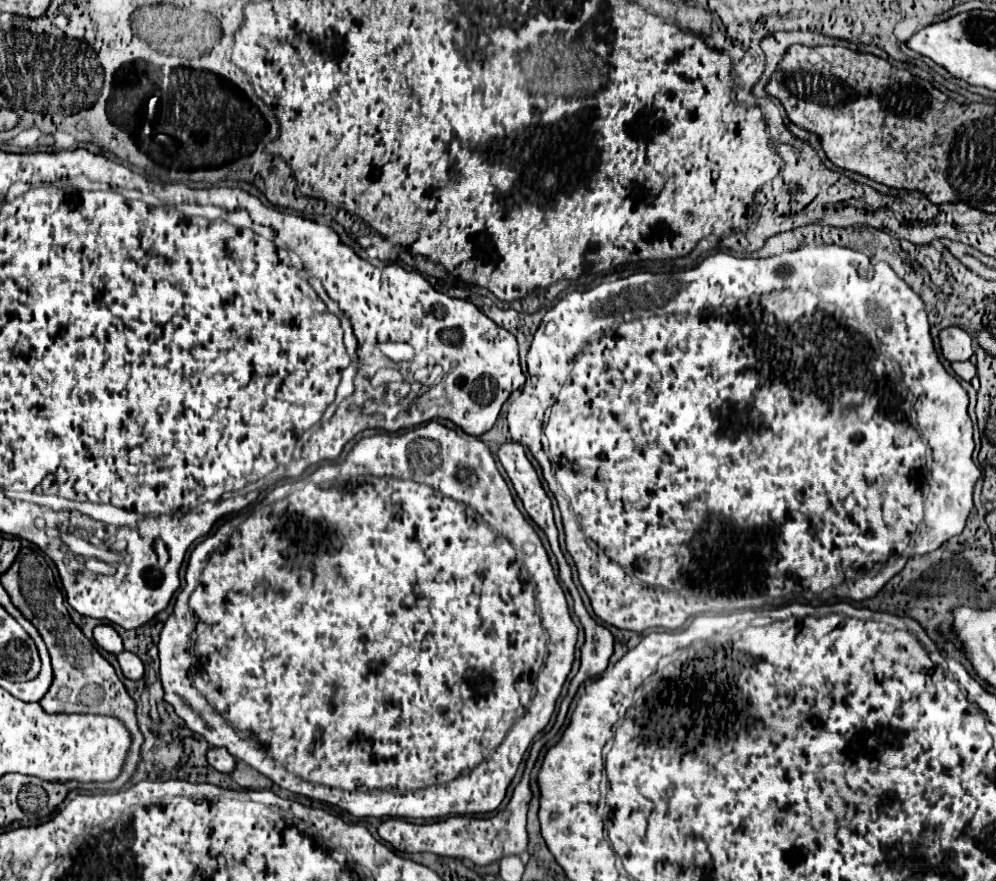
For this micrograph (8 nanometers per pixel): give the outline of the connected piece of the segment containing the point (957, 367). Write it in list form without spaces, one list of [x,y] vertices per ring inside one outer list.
[[[954,362],[954,364],[952,364],[952,370],[954,370],[962,380],[966,380],[966,382],[970,382],[970,380],[974,378],[974,374],[976,374],[976,366],[974,366],[972,362]]]

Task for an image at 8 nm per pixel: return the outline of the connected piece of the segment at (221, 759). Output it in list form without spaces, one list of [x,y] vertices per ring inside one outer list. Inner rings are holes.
[[[210,748],[208,762],[212,768],[224,774],[232,774],[236,770],[236,758],[226,748]]]

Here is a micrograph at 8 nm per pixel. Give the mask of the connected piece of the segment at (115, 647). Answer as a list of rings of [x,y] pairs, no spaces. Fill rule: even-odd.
[[[98,624],[94,628],[94,640],[98,642],[98,646],[102,646],[108,652],[120,654],[124,650],[122,648],[122,638],[118,636],[118,632],[110,624]]]

